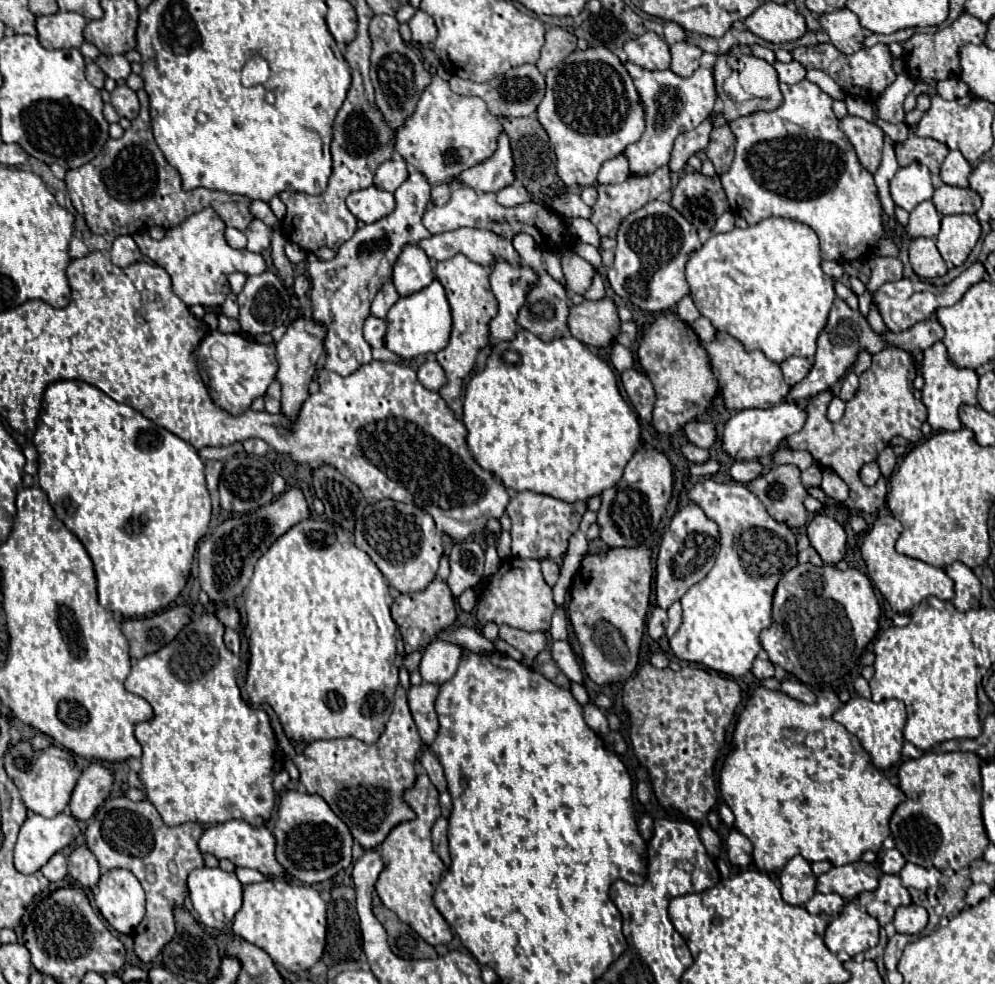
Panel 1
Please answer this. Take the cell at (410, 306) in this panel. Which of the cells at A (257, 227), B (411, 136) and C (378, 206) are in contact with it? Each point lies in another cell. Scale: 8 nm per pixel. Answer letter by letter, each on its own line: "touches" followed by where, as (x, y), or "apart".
A: apart
B: apart
C: apart

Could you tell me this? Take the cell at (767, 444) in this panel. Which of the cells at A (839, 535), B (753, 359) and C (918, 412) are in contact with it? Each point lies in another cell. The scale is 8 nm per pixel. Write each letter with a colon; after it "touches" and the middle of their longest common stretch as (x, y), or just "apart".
A: apart
B: touches (759, 407)
C: touches (802, 426)

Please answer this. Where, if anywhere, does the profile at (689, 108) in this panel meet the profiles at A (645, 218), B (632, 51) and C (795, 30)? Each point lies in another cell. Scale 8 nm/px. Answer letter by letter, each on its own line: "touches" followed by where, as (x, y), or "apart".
A: apart
B: touches (644, 68)
C: apart

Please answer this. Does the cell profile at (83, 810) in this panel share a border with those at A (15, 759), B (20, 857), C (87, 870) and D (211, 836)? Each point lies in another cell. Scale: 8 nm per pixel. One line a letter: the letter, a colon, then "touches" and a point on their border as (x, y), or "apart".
A: touches (73, 789)
B: touches (74, 817)
C: apart
D: apart

